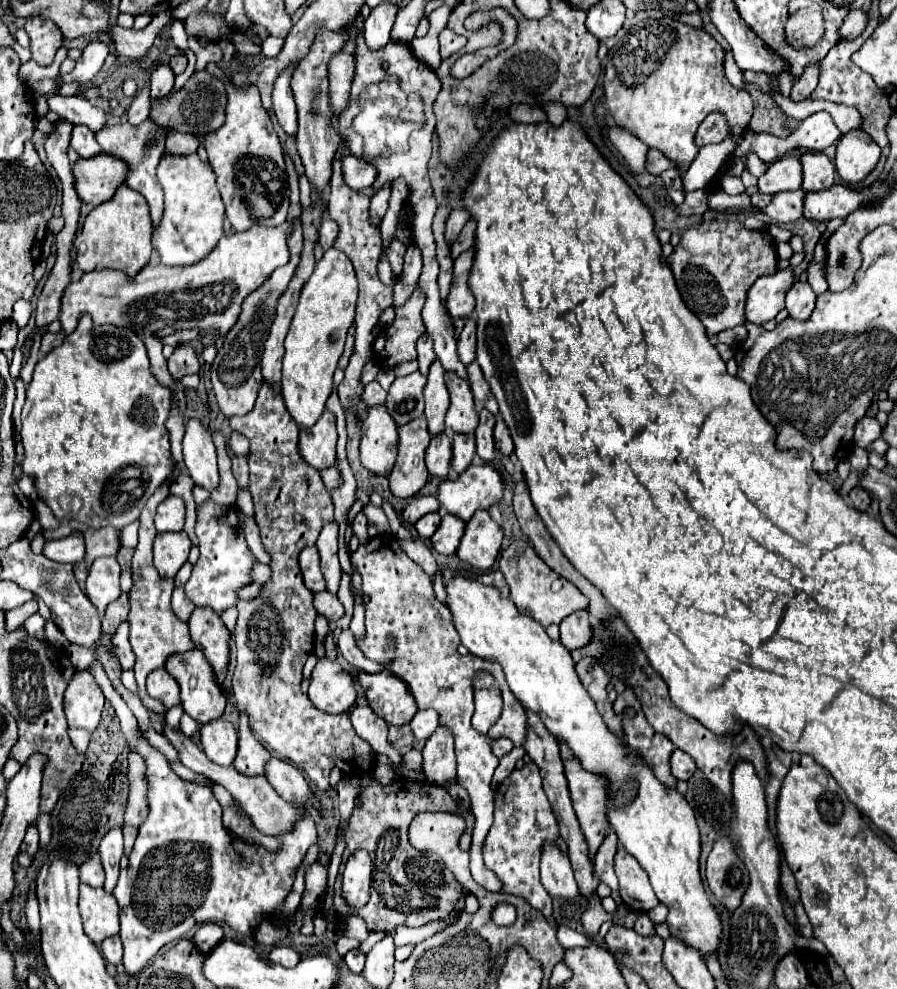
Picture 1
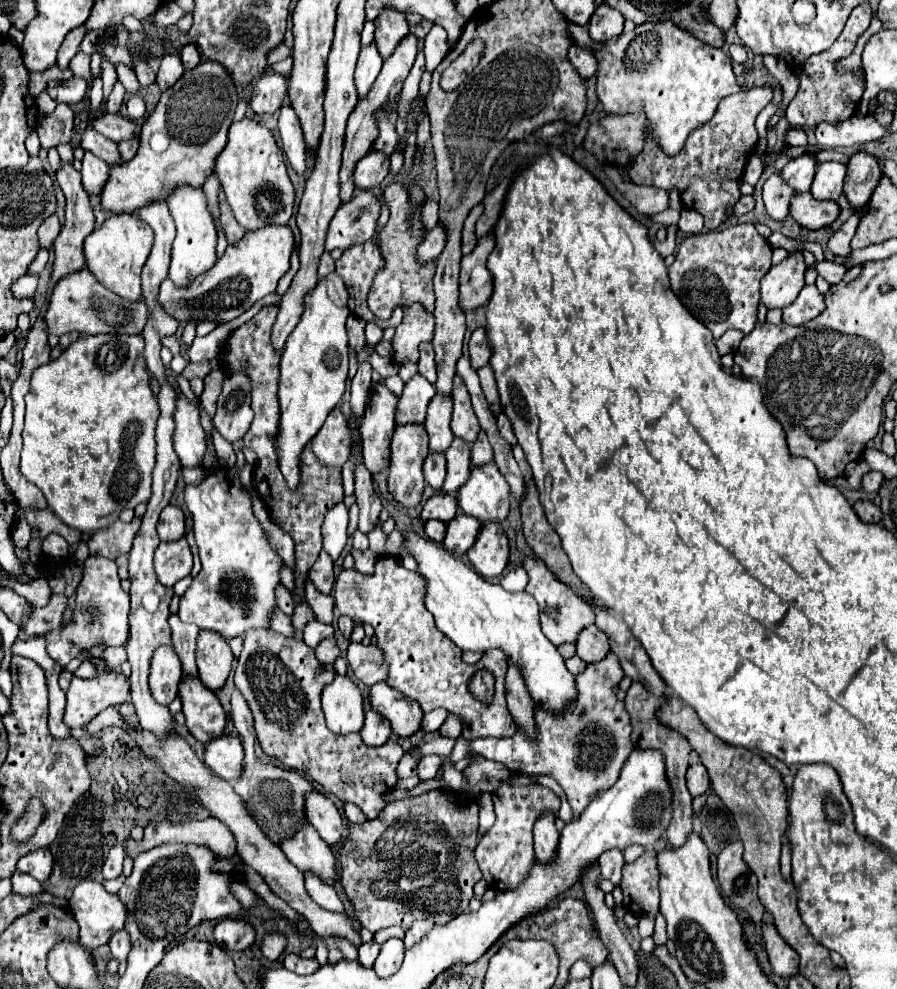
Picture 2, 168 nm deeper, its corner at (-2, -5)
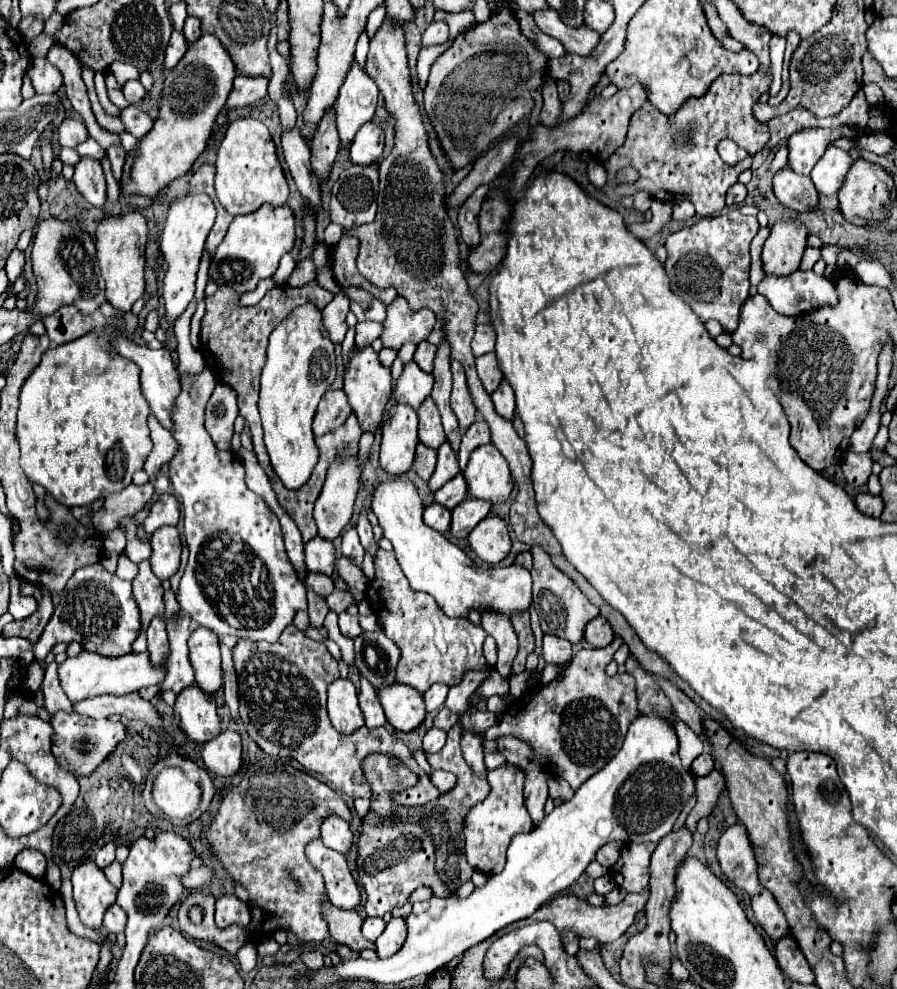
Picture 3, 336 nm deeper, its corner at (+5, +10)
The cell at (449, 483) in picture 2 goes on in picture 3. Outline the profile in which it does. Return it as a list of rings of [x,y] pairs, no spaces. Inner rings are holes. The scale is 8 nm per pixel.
[[[443,443],[443,445],[439,447],[437,469],[435,469],[435,473],[431,475],[431,479],[429,479],[431,491],[441,489],[441,487],[443,487],[451,477],[455,477],[459,471],[461,471],[461,469],[459,469],[459,465],[457,465],[457,455],[455,455],[455,451],[451,449],[451,445]]]

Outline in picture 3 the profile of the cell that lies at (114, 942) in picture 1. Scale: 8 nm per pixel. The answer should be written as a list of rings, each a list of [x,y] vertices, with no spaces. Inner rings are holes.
[[[115,903],[107,909],[105,913],[105,919],[103,919],[103,927],[109,931],[109,933],[121,933],[125,929],[125,921],[127,921],[127,915],[125,911]]]

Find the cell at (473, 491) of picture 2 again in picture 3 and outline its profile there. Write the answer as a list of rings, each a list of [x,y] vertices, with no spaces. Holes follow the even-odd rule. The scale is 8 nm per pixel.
[[[493,443],[481,445],[471,453],[463,475],[467,481],[467,495],[491,501],[491,505],[507,501],[513,491],[509,465]]]

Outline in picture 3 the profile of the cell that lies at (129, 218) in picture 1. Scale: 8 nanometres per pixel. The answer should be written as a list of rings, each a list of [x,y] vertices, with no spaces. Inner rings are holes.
[[[139,211],[131,213],[107,213],[95,229],[95,249],[101,275],[107,281],[107,299],[115,309],[131,311],[133,303],[143,295],[143,265],[145,265],[145,245],[147,243],[147,219]]]

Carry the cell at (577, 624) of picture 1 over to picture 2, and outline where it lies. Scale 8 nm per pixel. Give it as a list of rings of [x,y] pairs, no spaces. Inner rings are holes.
[[[590,626],[590,628],[584,628],[584,632],[580,632],[576,642],[576,654],[584,662],[598,662],[608,652],[610,652],[610,642],[602,630],[598,630],[596,626]]]

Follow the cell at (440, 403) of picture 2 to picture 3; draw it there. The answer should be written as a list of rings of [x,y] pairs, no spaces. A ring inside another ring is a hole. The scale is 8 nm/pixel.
[[[427,397],[427,401],[423,401],[417,415],[419,415],[419,441],[427,447],[437,449],[445,441],[445,437],[443,437],[439,409],[431,397]]]

